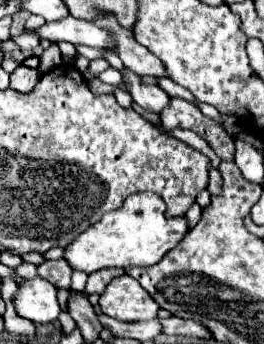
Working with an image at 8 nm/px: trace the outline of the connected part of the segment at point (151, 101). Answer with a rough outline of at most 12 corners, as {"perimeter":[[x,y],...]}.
{"perimeter":[[124,71],[132,99],[146,111],[160,113],[170,95],[158,85],[142,85]]}

